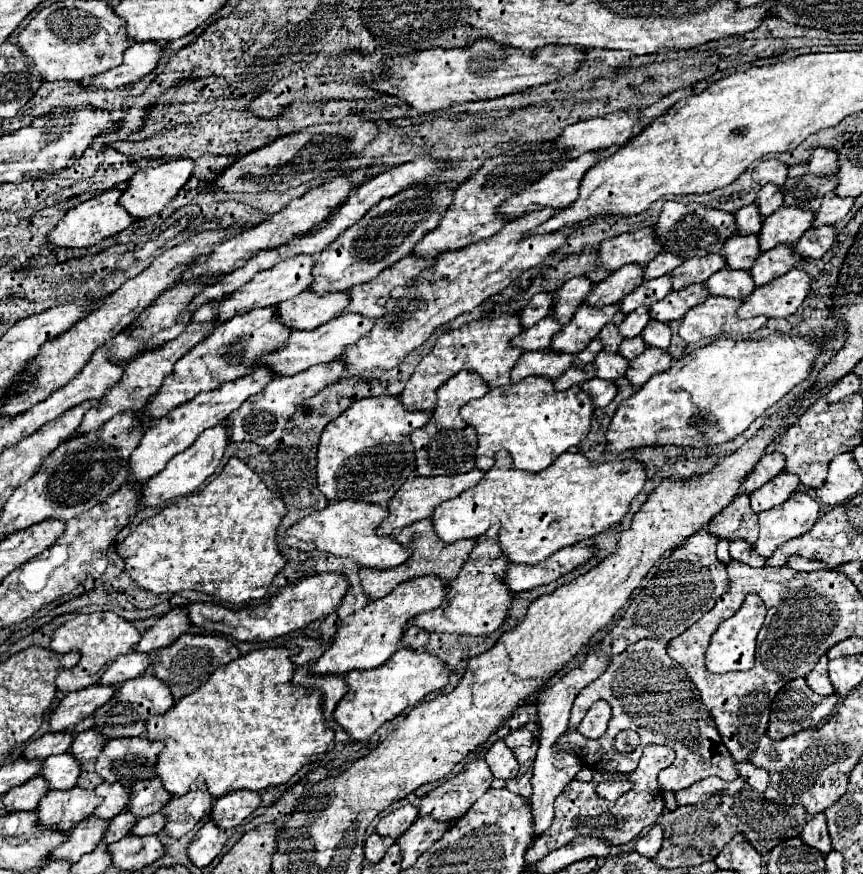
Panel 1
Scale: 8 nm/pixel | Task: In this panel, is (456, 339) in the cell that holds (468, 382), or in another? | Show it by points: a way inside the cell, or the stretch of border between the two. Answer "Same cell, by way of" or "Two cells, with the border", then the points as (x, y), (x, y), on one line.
Two cells, with the border (432, 411), (437, 407), (437, 390), (459, 372), (474, 371), (476, 375), (483, 378), (484, 383), (487, 383), (490, 388)

